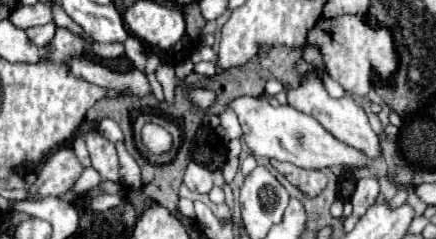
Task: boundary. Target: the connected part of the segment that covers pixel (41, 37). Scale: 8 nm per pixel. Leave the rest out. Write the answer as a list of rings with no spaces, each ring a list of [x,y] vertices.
[[[51,22],[51,24],[45,24],[45,26],[27,28],[25,32],[27,32],[27,36],[29,36],[29,38],[31,38],[35,44],[43,46],[43,44],[49,44],[49,42],[53,40],[53,36],[55,36],[55,30],[57,30],[57,26],[55,26],[55,22]]]

